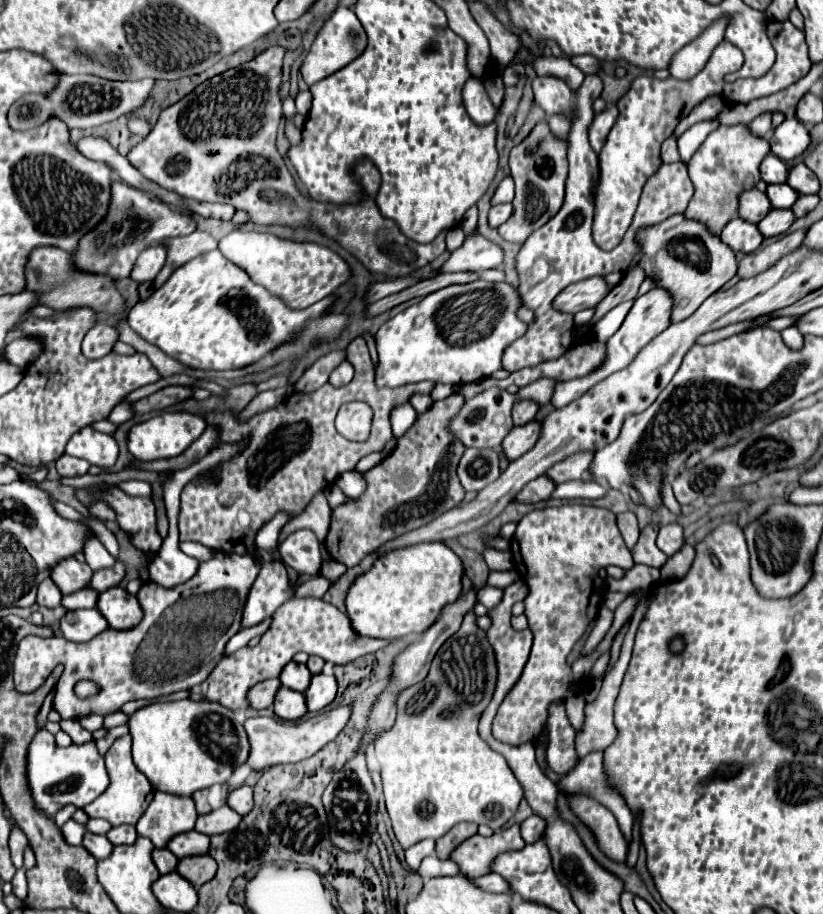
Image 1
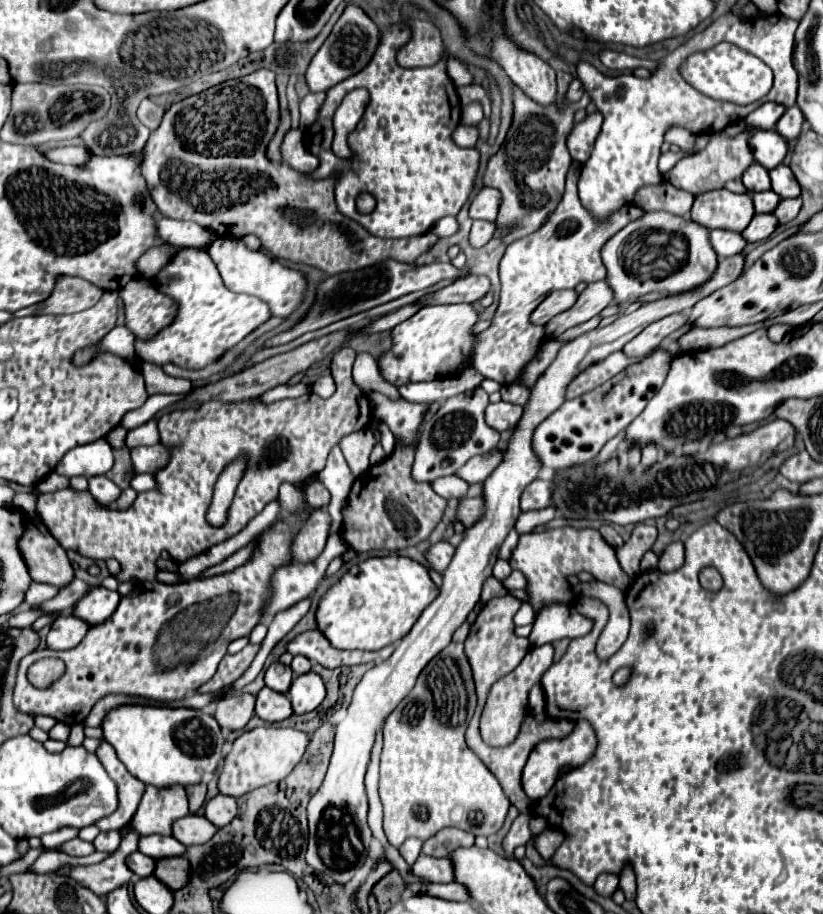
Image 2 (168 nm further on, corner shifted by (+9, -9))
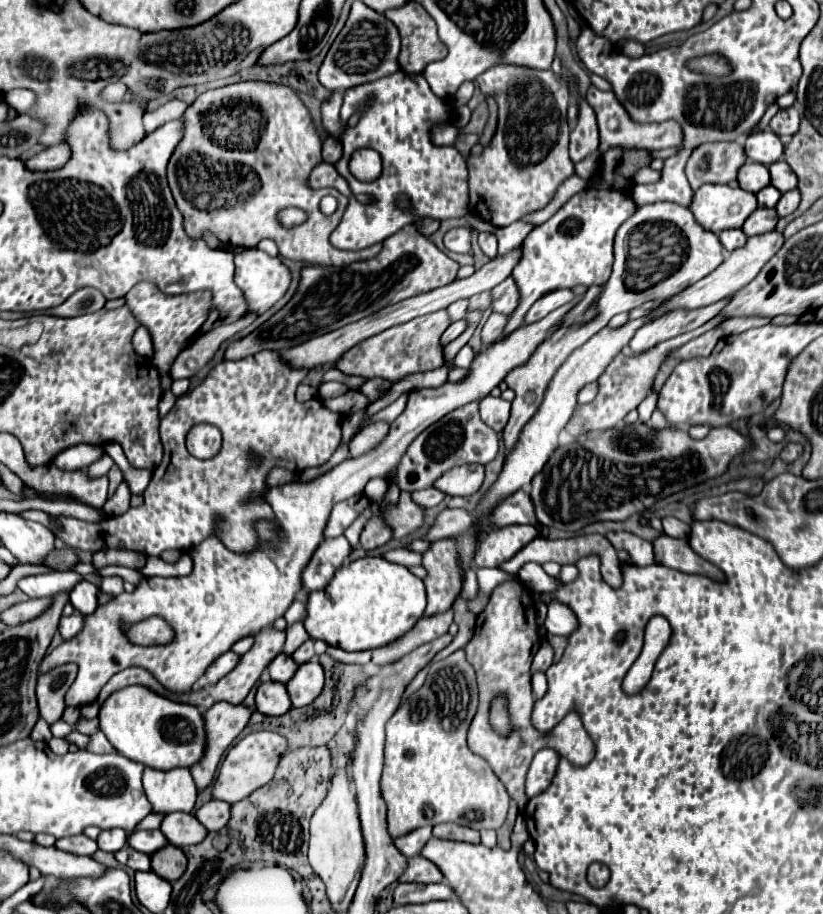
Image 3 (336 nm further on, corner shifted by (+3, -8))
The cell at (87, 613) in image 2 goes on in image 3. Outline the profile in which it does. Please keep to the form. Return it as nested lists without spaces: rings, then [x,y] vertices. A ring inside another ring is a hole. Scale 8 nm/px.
[[[81,581],[77,583],[77,587],[73,587],[73,591],[69,593],[71,595],[71,605],[83,613],[83,615],[89,615],[97,609],[97,595],[99,595],[99,589],[89,583],[89,581]]]

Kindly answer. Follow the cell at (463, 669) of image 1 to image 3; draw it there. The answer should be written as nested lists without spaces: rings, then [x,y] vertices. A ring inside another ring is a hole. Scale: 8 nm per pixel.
[[[463,649],[453,655],[435,661],[429,667],[427,681],[421,689],[411,693],[405,703],[387,721],[387,743],[385,743],[385,763],[381,775],[381,797],[387,805],[387,831],[391,837],[405,835],[423,825],[437,823],[461,823],[471,829],[499,829],[505,821],[509,795],[497,775],[491,771],[489,763],[479,755],[471,753],[467,747],[467,729],[477,711],[477,683],[475,671],[467,663]]]

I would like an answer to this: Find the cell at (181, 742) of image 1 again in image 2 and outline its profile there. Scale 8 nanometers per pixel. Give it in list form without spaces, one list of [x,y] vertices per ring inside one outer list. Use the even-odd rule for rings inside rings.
[[[119,706],[115,712],[107,714],[103,722],[103,738],[111,742],[119,760],[125,768],[143,784],[151,784],[155,788],[171,788],[171,786],[191,786],[201,784],[205,774],[213,774],[223,760],[223,744],[225,738],[217,720],[203,710],[193,708],[167,708],[167,706]]]

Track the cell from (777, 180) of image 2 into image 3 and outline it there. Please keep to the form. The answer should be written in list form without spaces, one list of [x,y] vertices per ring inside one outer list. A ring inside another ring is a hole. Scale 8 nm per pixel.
[[[775,161],[769,167],[769,175],[771,175],[771,185],[777,187],[781,193],[797,189],[797,177],[785,161]]]

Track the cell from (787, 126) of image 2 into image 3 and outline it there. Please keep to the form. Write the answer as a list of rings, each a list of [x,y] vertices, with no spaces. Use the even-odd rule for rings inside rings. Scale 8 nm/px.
[[[787,107],[781,109],[769,123],[771,131],[779,137],[791,137],[797,133],[799,129],[799,113],[795,111],[795,107]]]

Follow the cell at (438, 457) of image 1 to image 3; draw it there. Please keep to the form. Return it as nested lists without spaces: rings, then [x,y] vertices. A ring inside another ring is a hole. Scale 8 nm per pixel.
[[[401,493],[399,503],[391,505],[385,513],[387,523],[393,527],[393,537],[401,539],[413,531],[417,531],[423,525],[423,507],[417,507],[411,499],[409,493]]]

